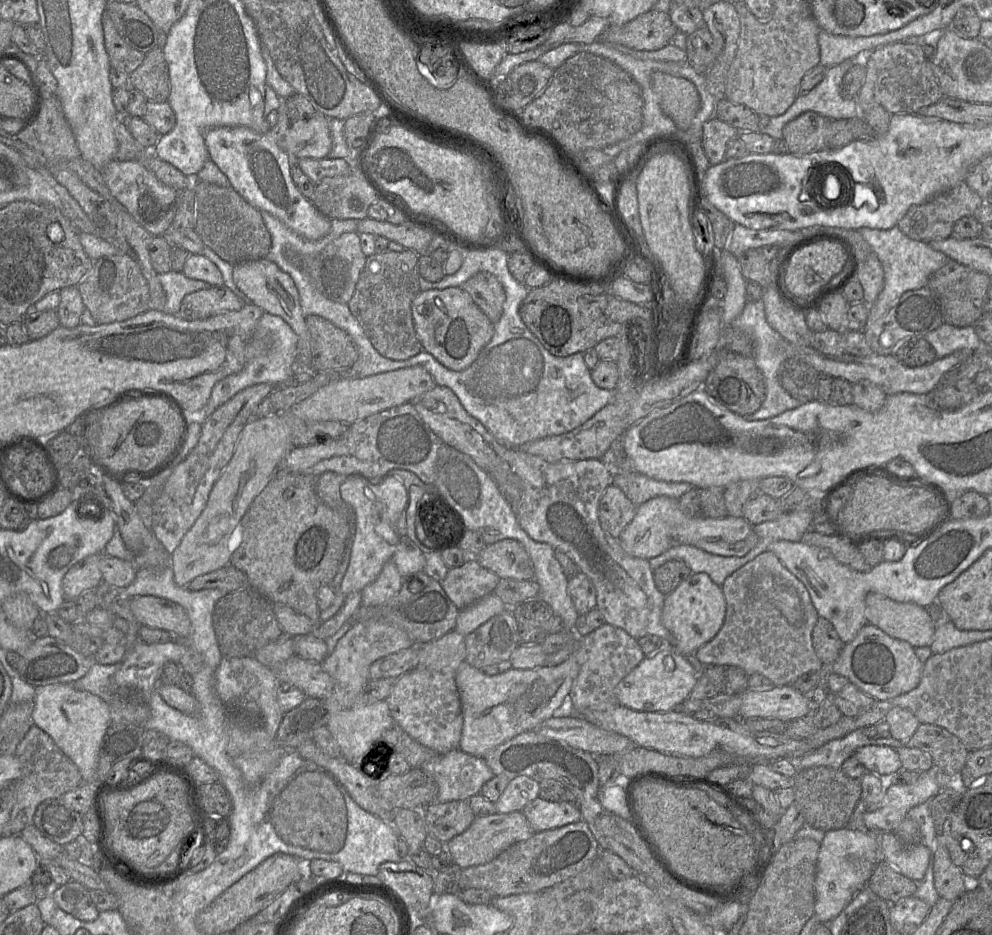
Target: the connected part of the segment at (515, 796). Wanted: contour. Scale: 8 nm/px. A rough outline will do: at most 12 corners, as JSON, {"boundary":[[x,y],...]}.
{"boundary":[[528,776],[509,781],[495,802],[510,813],[539,796],[539,782]]}

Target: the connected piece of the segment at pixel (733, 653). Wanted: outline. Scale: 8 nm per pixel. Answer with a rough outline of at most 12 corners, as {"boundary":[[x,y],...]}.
{"boundary":[[765,551],[694,656],[774,686],[819,671],[809,592]]}

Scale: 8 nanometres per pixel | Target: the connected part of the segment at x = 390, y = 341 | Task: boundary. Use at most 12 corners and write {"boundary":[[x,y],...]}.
{"boundary":[[374,253],[348,302],[392,360],[423,350],[419,254]]}

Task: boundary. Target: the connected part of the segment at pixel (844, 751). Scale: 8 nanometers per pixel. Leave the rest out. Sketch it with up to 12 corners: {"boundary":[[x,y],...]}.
{"boundary":[[862,729],[832,740],[796,762],[799,769],[841,765],[863,746],[903,747],[894,739],[872,739]]}

